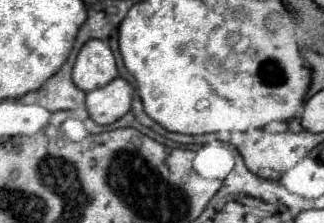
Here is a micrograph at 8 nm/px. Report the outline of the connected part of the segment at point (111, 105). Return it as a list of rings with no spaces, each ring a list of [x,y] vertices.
[[[116,77],[108,85],[86,93],[86,109],[98,125],[110,125],[130,111],[132,97],[132,85],[126,79]]]

